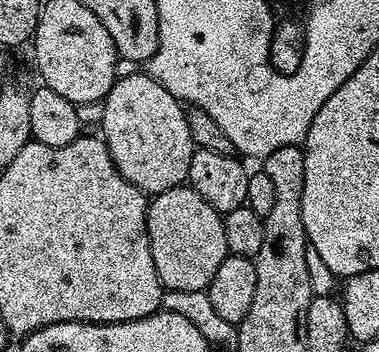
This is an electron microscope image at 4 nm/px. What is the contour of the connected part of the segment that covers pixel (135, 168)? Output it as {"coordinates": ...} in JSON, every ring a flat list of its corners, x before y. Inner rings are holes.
{"coordinates":[[127,75,116,78,109,93,102,99,103,131,102,138,107,141,107,148,125,181,129,181,138,191,148,197,165,193,174,187,182,187,187,183,189,161,197,150,193,137,189,137,189,121,184,104,165,89,153,76]]}

